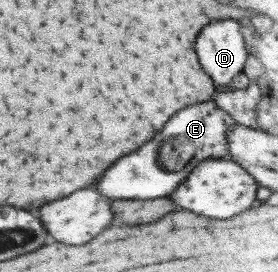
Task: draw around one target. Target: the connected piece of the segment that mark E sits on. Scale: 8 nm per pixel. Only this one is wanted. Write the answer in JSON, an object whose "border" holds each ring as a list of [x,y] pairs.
{"border":[[[215,102],[193,104],[177,112],[163,130],[139,150],[117,160],[97,180],[95,189],[111,200],[152,200],[168,197],[179,188],[191,169],[202,160],[229,159],[227,132],[237,126],[231,115],[221,110]]]}

